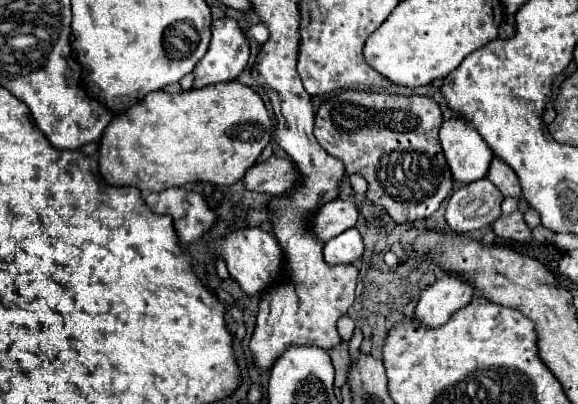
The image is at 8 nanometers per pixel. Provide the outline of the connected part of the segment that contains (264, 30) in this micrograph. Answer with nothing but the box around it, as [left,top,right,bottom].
[243,23,269,44]

